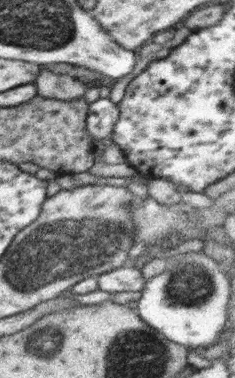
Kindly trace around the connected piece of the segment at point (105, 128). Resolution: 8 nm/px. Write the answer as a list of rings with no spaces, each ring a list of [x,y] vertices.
[[[98,98],[89,104],[86,118],[86,129],[96,141],[112,135],[114,126],[119,120],[119,106],[110,98]]]

